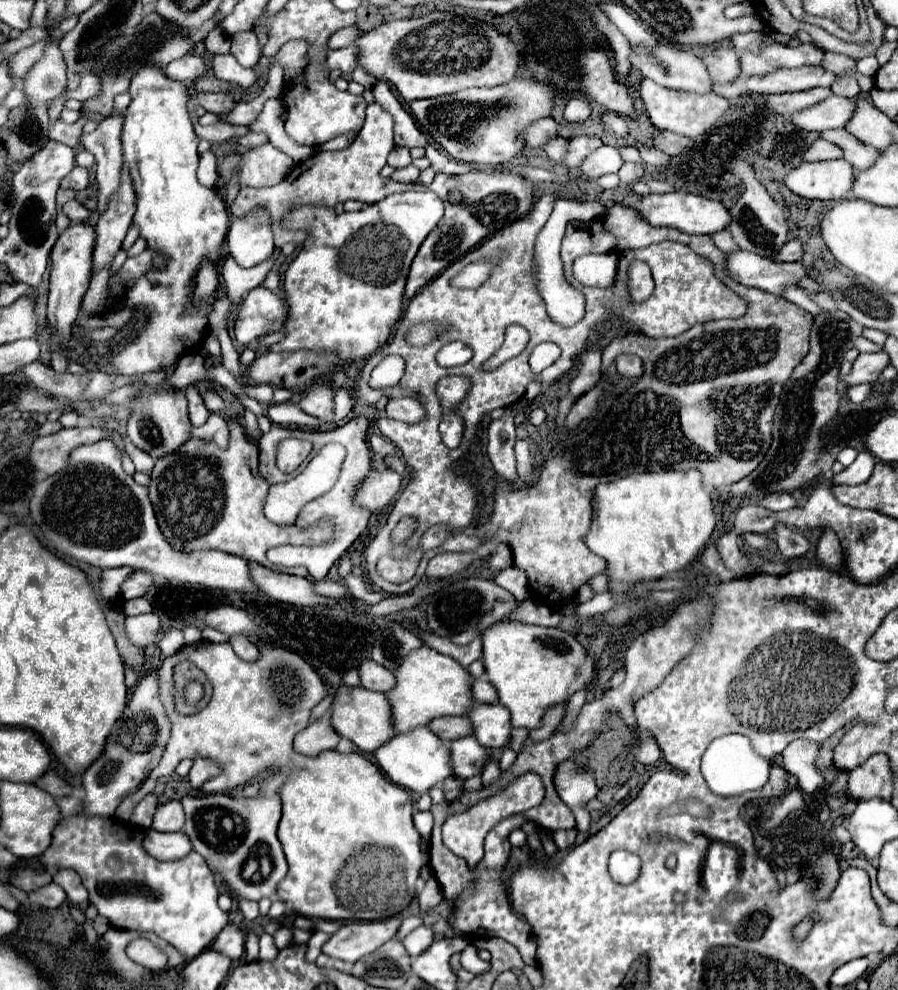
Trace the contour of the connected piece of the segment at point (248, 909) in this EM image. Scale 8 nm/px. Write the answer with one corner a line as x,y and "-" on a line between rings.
239,901
239,909
245,919
257,919
259,917
259,907
253,901

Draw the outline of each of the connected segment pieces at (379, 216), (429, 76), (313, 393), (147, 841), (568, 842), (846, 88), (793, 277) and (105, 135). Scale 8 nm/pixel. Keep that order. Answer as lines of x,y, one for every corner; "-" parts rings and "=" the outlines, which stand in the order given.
433,191
393,193
379,203
367,205
355,213
337,215
333,209
295,205
285,215
285,229
305,229
307,239
291,261
283,289
287,297
287,319
283,323
283,339
269,351
317,351
337,353
341,365
351,365
357,359
369,359
381,349
393,333
395,323
403,317
403,293
411,261
423,239
443,217
443,203
=
431,11
421,17
387,21
377,29
361,35
361,39
357,41
357,49
359,65
373,73
377,79
391,83
405,101
449,95
467,87
497,87
501,83
511,81
521,63
517,43
511,41
509,35
497,31
493,25
485,21
455,15
453,11
=
313,385
305,397
301,399
299,407
325,423
333,423
333,391
327,385
=
149,829
143,839
145,851
159,859
159,861
177,861
191,853
193,845
189,837
183,831
177,833
159,833
155,829
=
575,829
557,831
557,833
553,833
553,839
555,839
555,845
557,845
559,849
567,849
567,847
571,847
571,845
575,843
575,835
577,835
=
841,75
841,77
837,77
837,81
833,83
831,89
833,89
835,95
845,95
845,97
859,95
859,85
855,83
853,75
=
749,251
729,253
727,271
739,283
769,291
773,295
781,295
787,287
797,287
799,281
809,275
803,263
799,261
775,263
767,257
757,257
755,253
=
113,113
105,117
93,133
81,135
79,143
95,155
97,161
97,183
99,183
99,211
105,209
109,197
117,191
119,169
123,165
121,153
121,127
123,115

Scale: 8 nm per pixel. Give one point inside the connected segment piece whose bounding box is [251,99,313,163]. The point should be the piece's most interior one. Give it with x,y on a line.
268,122

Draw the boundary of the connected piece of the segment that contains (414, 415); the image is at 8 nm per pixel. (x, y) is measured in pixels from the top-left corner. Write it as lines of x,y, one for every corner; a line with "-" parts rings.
405,397
387,403
387,417
393,417
403,423
417,423
421,421
421,417
425,417
425,409
417,399

